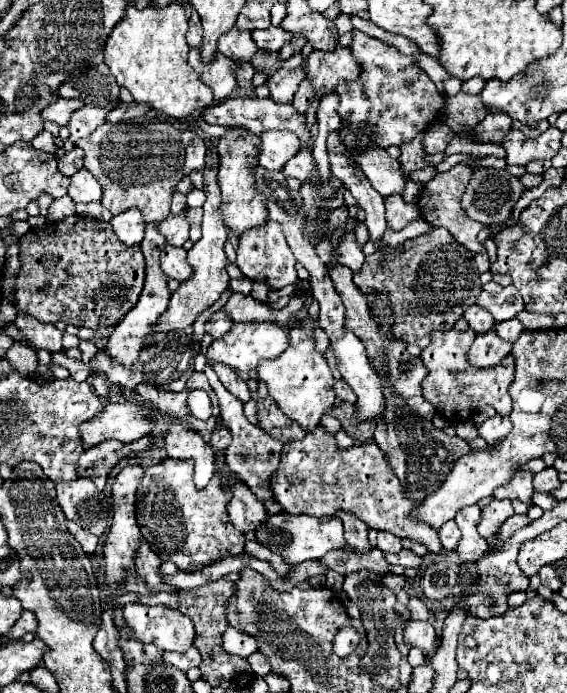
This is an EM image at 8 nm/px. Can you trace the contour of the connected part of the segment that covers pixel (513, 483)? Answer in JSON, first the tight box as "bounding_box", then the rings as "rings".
{"bounding_box":[493,470,533,504],"rings":[[[519,470],[507,484],[499,486],[493,492],[495,498],[509,498],[509,500],[519,498],[521,502],[527,504],[531,504],[531,494],[533,494],[533,474],[527,470]]]}

